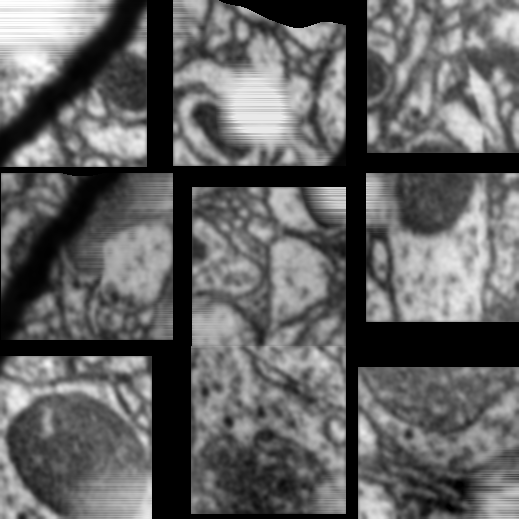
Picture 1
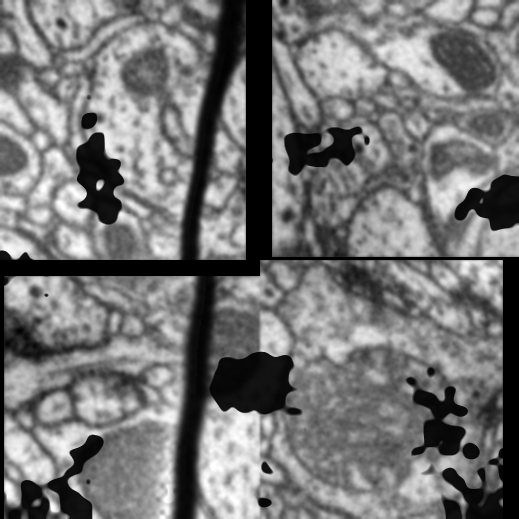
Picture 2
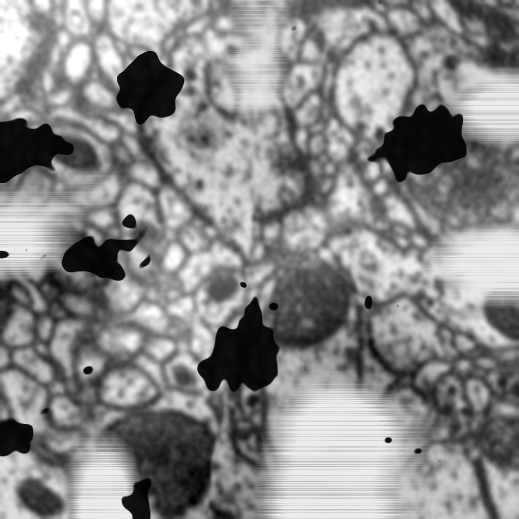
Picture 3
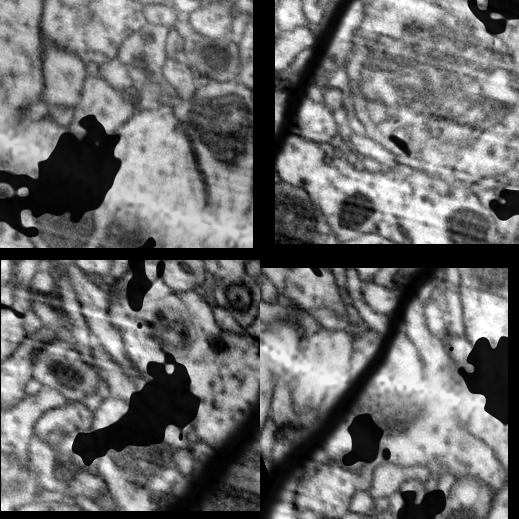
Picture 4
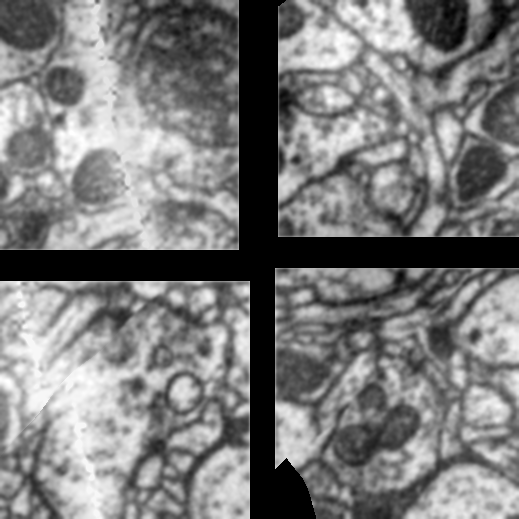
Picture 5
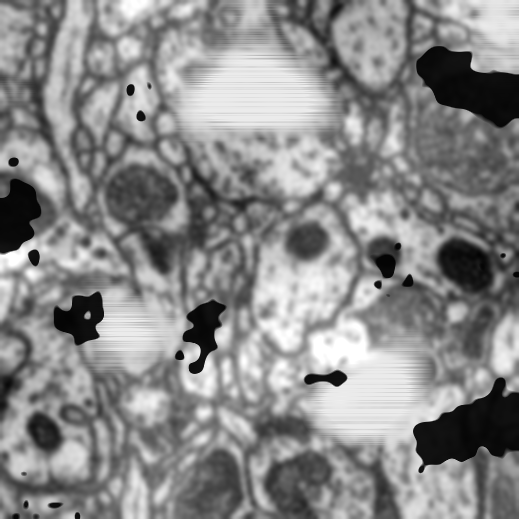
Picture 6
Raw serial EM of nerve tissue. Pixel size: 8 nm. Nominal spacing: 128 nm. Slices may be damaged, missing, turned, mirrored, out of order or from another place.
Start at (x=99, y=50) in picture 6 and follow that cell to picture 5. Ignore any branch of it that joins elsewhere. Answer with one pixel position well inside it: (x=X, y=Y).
(x=50, y=300)

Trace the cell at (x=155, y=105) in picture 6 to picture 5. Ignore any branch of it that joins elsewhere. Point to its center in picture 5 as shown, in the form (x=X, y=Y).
(x=80, y=311)

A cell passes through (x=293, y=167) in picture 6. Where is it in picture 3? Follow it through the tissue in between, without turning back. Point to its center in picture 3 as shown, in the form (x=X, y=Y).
(x=230, y=168)

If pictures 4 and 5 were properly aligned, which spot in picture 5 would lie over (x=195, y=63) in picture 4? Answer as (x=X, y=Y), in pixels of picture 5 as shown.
(x=17, y=227)

